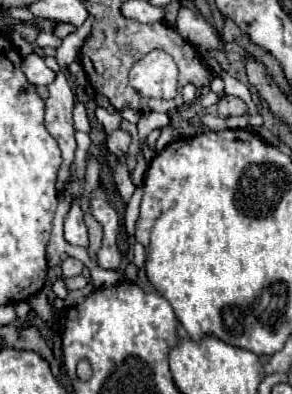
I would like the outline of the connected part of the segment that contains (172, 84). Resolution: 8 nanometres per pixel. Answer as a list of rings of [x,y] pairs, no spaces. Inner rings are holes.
[[[153,50],[131,68],[131,86],[141,96],[173,100],[177,94],[177,64],[167,52]],[[163,82],[163,86],[159,86]]]

